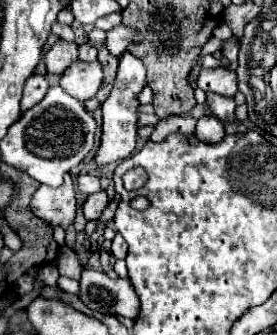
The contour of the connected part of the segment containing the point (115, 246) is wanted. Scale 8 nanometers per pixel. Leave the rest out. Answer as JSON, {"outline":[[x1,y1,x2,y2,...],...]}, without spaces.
{"outline":[[116,233,114,241,112,241,112,255,114,255,116,259,124,259,124,257,126,257,126,249,128,249,128,245,126,245,124,237,122,237,120,233]]}

